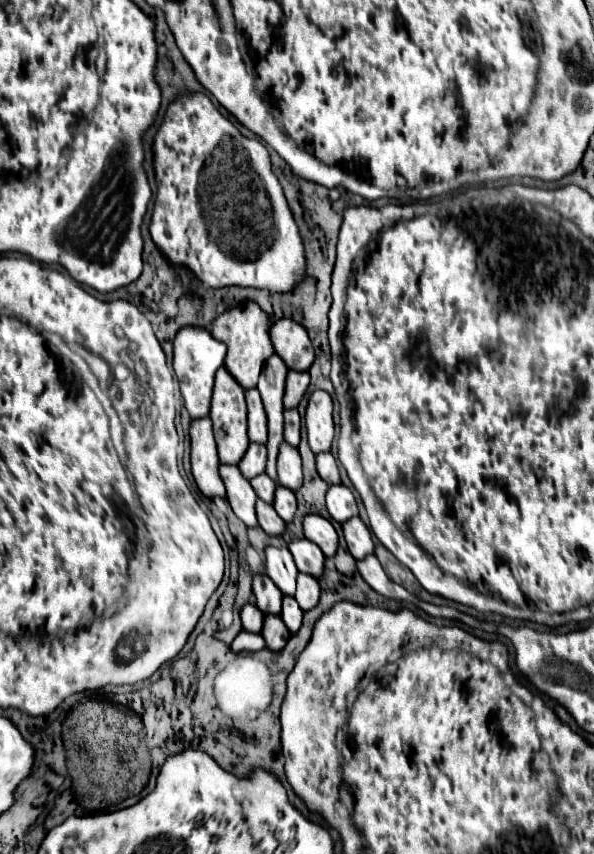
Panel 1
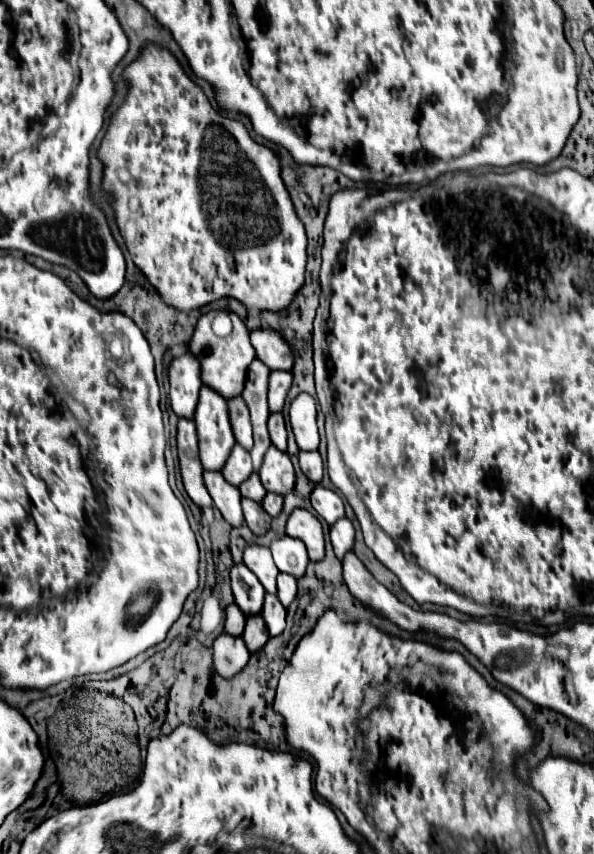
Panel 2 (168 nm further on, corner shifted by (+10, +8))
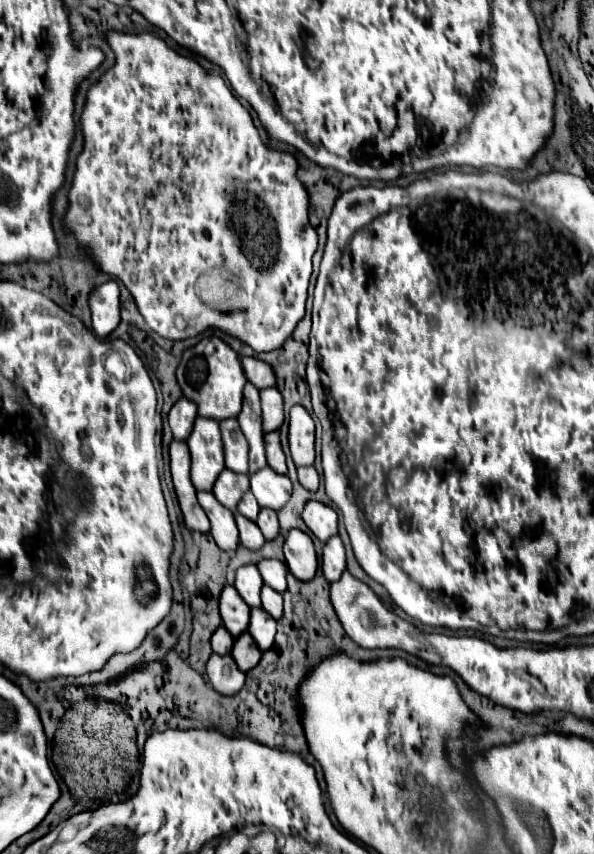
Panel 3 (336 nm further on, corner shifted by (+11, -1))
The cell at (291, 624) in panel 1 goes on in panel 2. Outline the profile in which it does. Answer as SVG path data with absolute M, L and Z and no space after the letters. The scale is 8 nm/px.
M267 594L263 600L263 608L261 608L261 618L265 620L267 632L269 636L277 636L285 630L285 608L283 604L277 600L275 594Z

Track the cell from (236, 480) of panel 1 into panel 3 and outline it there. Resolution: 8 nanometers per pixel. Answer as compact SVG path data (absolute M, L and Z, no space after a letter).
M198 491L198 501L204 507L210 523L212 523L212 537L224 551L234 551L238 547L238 529L234 521L234 513L226 509L212 491Z

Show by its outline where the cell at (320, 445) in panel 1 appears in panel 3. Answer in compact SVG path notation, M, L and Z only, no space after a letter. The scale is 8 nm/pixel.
M296 405L290 411L290 451L296 465L312 465L314 463L314 419L310 413Z

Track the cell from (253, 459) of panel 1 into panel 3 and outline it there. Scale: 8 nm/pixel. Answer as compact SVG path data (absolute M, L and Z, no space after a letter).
M224 469L216 483L214 483L214 495L220 503L224 503L228 509L236 511L236 505L240 501L240 497L250 489L250 477L244 473L236 473L230 469Z

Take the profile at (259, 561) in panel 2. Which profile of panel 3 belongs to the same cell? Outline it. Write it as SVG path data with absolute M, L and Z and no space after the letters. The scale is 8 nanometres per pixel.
M244 565L236 571L234 587L240 591L244 601L250 607L260 607L260 591L264 587L264 581L260 577L260 571L256 565Z

